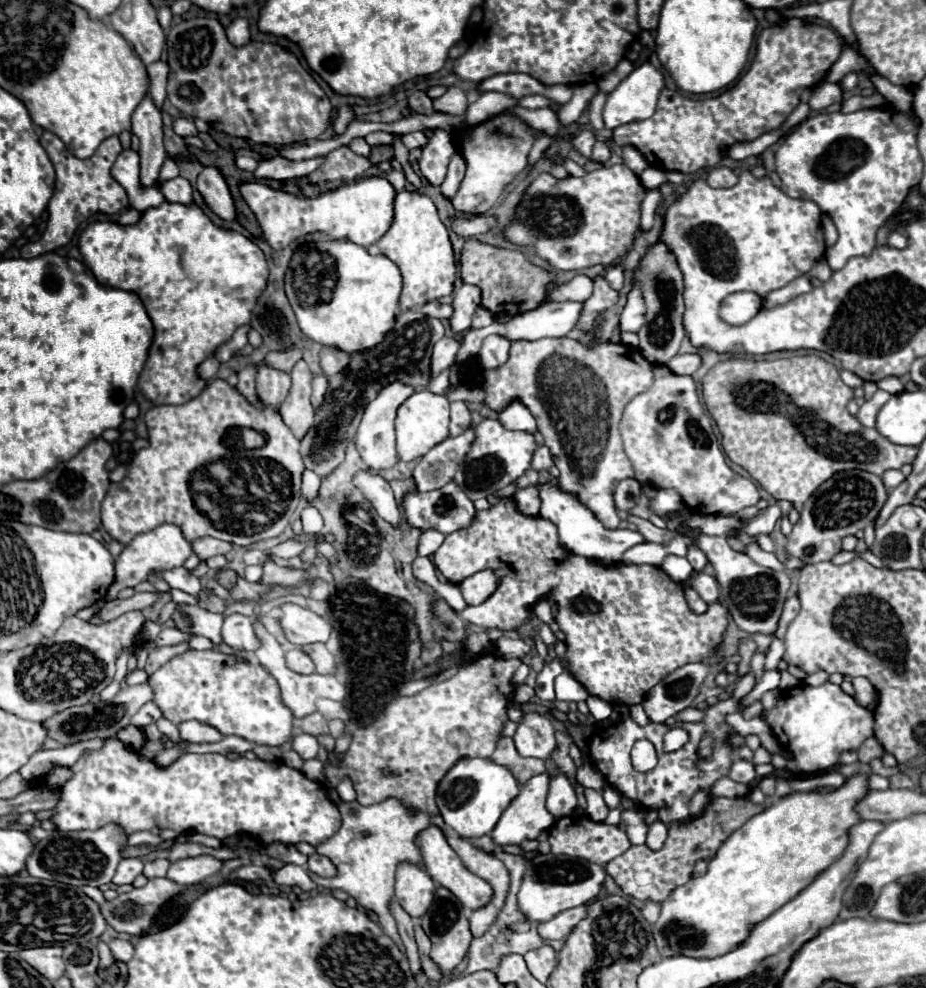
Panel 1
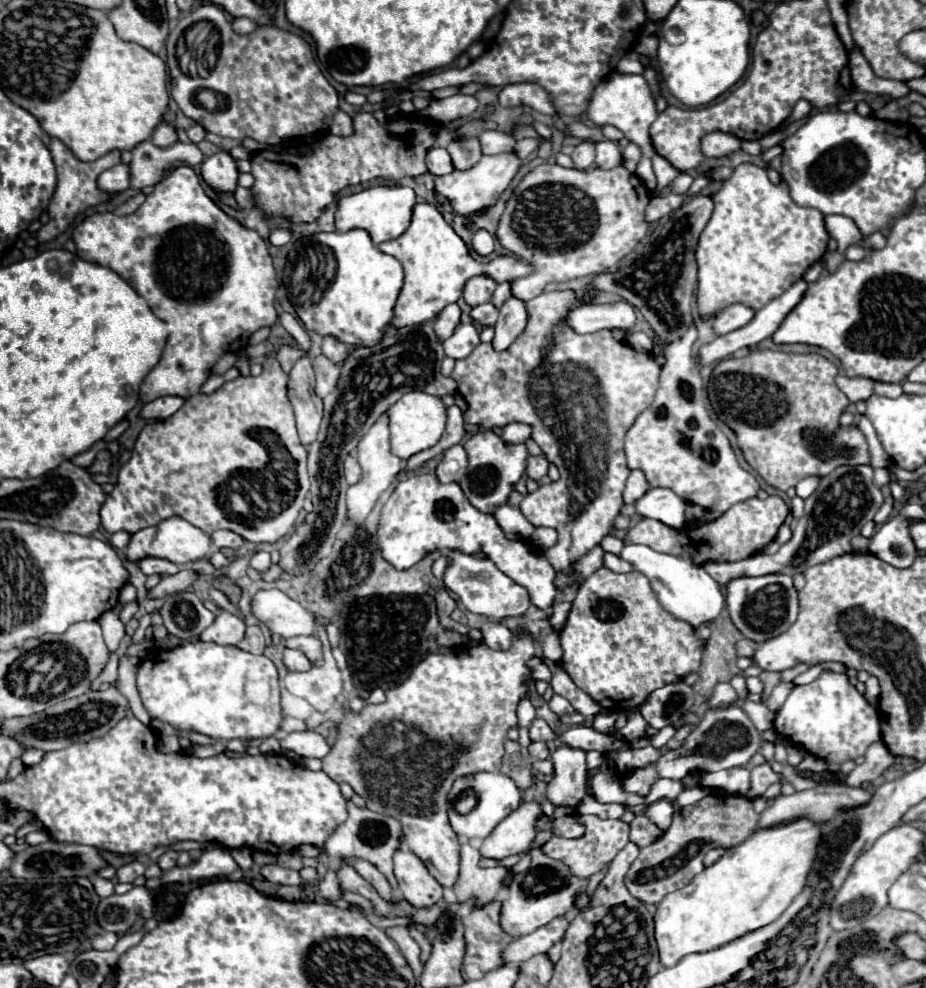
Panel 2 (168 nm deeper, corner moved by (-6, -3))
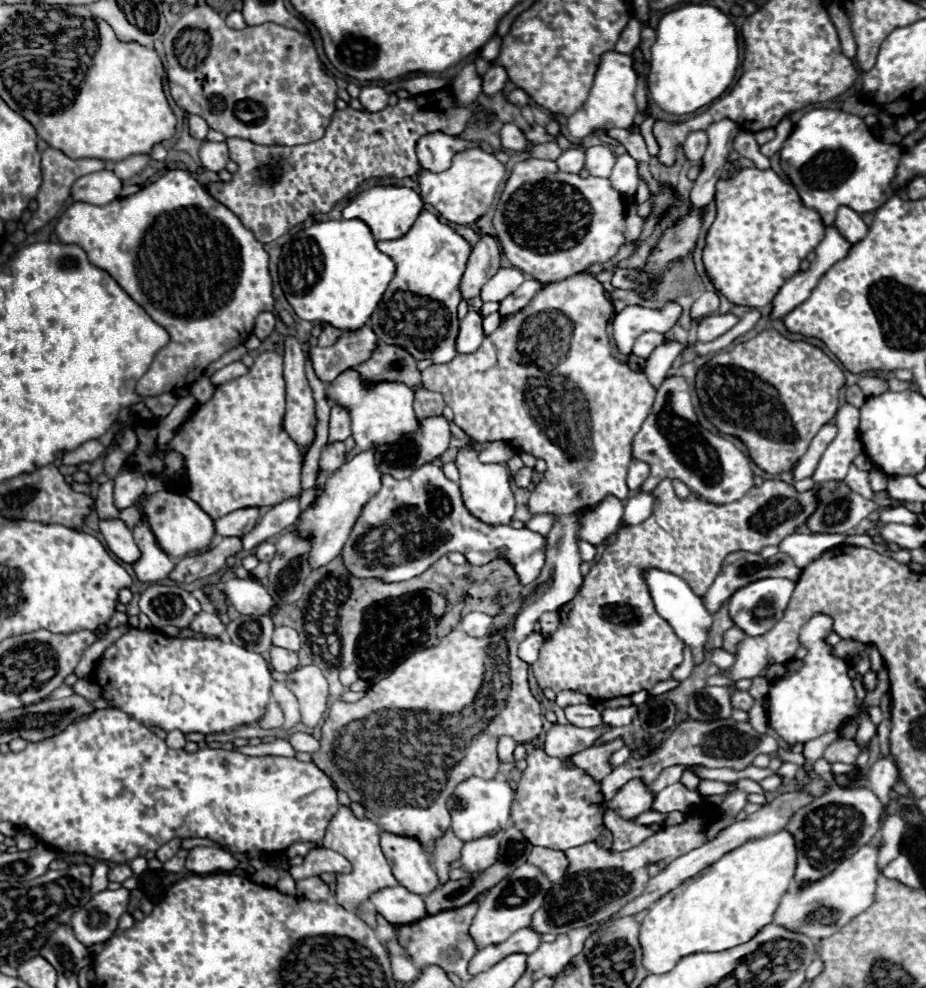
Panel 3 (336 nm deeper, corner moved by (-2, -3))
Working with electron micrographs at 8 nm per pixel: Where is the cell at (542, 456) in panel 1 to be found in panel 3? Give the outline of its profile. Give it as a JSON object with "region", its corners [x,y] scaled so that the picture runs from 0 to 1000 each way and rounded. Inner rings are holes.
{"region":[[[564,472],[564,474],[559,476],[559,480],[555,482],[555,488],[557,488],[562,494],[572,494],[572,492],[575,492],[575,480],[577,480],[575,474]]]}

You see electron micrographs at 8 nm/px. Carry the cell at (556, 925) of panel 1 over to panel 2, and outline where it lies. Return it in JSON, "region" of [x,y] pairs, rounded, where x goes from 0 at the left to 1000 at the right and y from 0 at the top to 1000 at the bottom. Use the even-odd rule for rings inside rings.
{"region":[[[605,927],[605,929],[596,931],[592,937],[553,951],[553,955],[549,955],[549,960],[544,960],[544,974],[562,976],[579,966],[592,964],[609,947],[611,939],[613,939],[613,929]]]}

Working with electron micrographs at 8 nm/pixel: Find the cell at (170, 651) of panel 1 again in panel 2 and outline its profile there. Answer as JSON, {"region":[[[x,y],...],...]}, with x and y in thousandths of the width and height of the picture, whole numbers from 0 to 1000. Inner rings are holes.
{"region":[[[238,617],[233,621],[233,628],[216,642],[216,648],[233,652],[257,652],[263,646],[263,638],[266,632],[261,630],[261,626]]]}

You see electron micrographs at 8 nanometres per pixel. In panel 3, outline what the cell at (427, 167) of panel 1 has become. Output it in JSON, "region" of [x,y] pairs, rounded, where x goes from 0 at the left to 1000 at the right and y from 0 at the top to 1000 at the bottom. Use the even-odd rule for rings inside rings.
{"region":[[[469,134],[469,136],[456,138],[451,142],[449,156],[451,156],[456,170],[460,170],[464,174],[479,174],[486,170],[490,156],[505,148],[516,148],[516,144],[499,142],[492,138],[479,138],[477,134]]]}

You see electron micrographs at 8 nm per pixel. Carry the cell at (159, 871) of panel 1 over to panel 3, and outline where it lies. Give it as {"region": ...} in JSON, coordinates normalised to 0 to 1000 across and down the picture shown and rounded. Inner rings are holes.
{"region":[[[184,850],[181,854],[177,854],[175,858],[168,860],[168,868],[171,868],[173,872],[179,872],[179,870],[184,870],[192,860],[194,860],[194,850]]]}

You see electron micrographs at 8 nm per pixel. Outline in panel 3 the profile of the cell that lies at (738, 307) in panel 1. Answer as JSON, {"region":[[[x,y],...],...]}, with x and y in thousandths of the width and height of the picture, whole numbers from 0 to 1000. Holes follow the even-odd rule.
{"region":[[[790,316],[786,318],[769,318],[756,324],[754,328],[754,344],[756,346],[767,346],[775,340],[780,340],[782,336],[786,336],[793,328],[797,328],[799,322],[793,320]]]}

